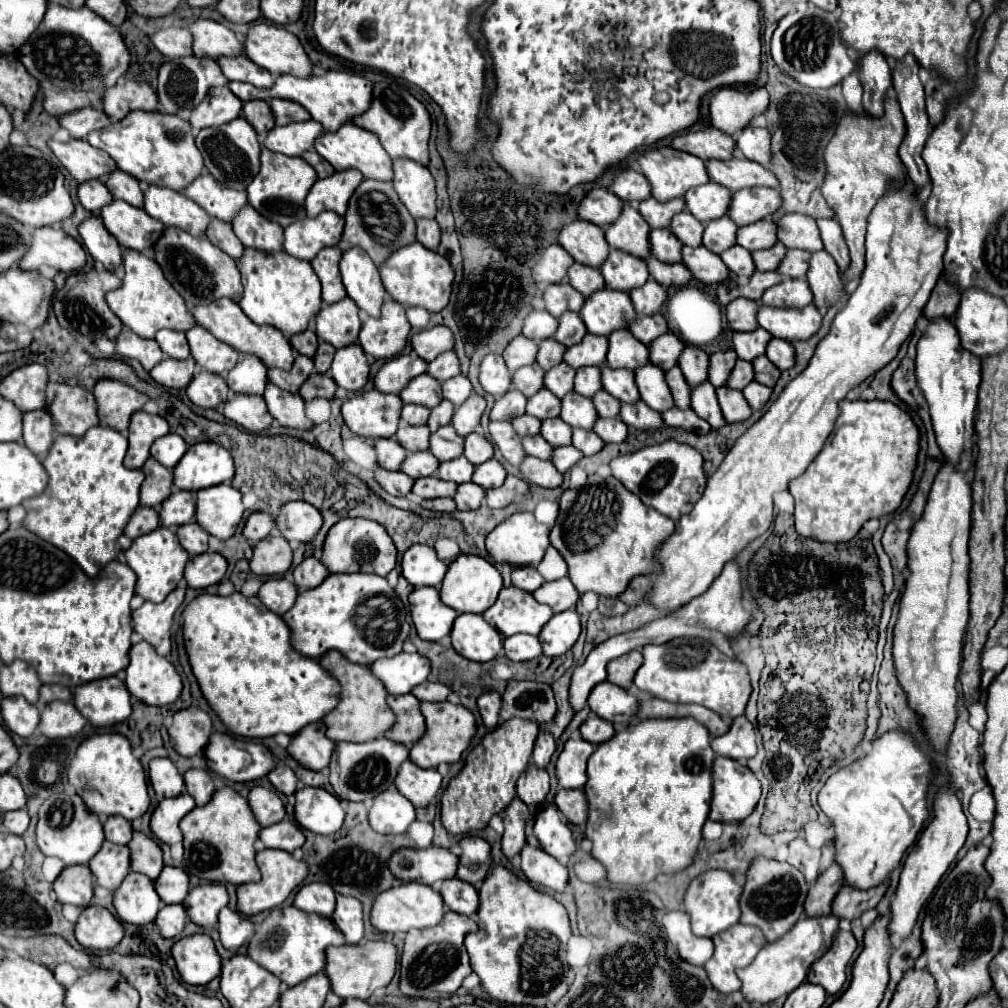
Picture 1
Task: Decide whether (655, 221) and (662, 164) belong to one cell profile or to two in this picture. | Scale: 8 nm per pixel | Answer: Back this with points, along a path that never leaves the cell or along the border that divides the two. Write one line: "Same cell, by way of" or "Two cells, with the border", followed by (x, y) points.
Two cells, with the border (651, 197), (654, 197), (656, 200), (659, 200), (660, 202), (669, 202), (674, 198), (683, 198)

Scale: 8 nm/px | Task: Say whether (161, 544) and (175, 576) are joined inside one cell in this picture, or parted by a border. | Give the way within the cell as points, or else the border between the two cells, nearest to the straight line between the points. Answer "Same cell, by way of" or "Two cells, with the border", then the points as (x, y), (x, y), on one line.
Same cell, by way of (173, 556), (179, 565)

